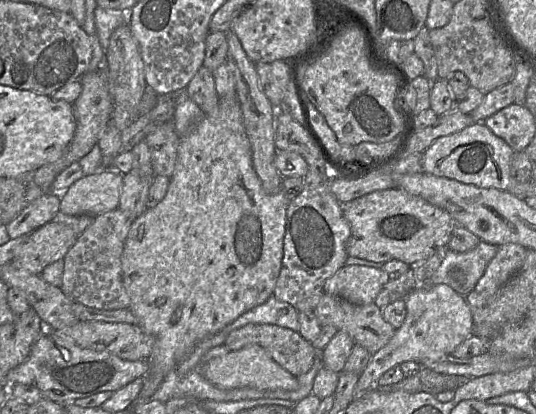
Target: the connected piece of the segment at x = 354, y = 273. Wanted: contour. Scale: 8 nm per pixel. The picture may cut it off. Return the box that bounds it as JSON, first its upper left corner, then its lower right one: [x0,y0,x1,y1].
[323,265,389,305]

